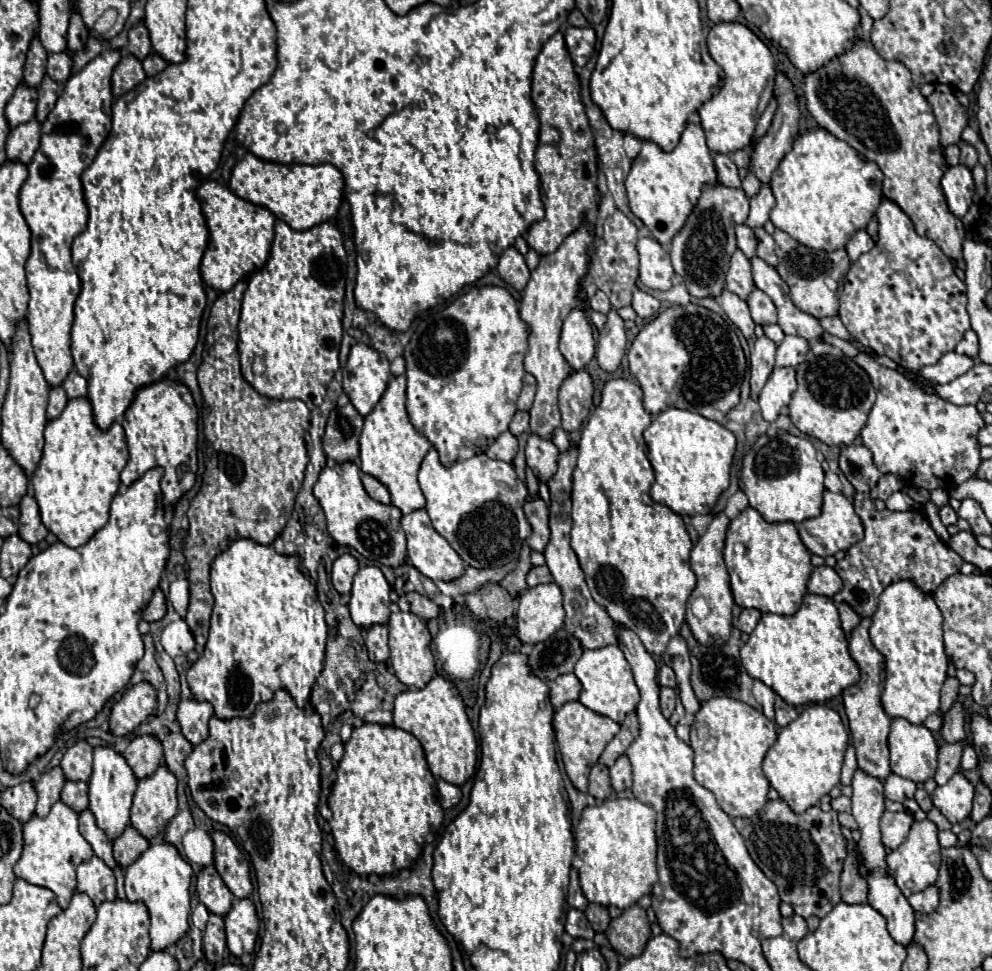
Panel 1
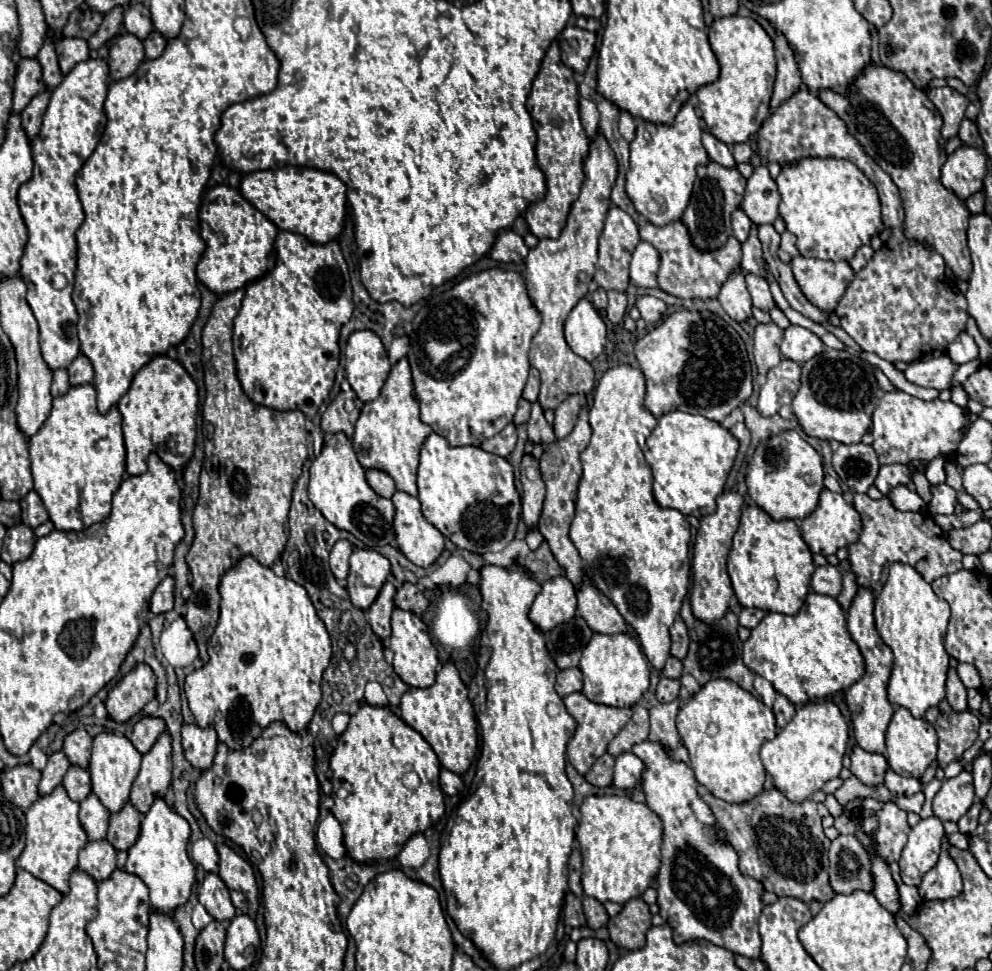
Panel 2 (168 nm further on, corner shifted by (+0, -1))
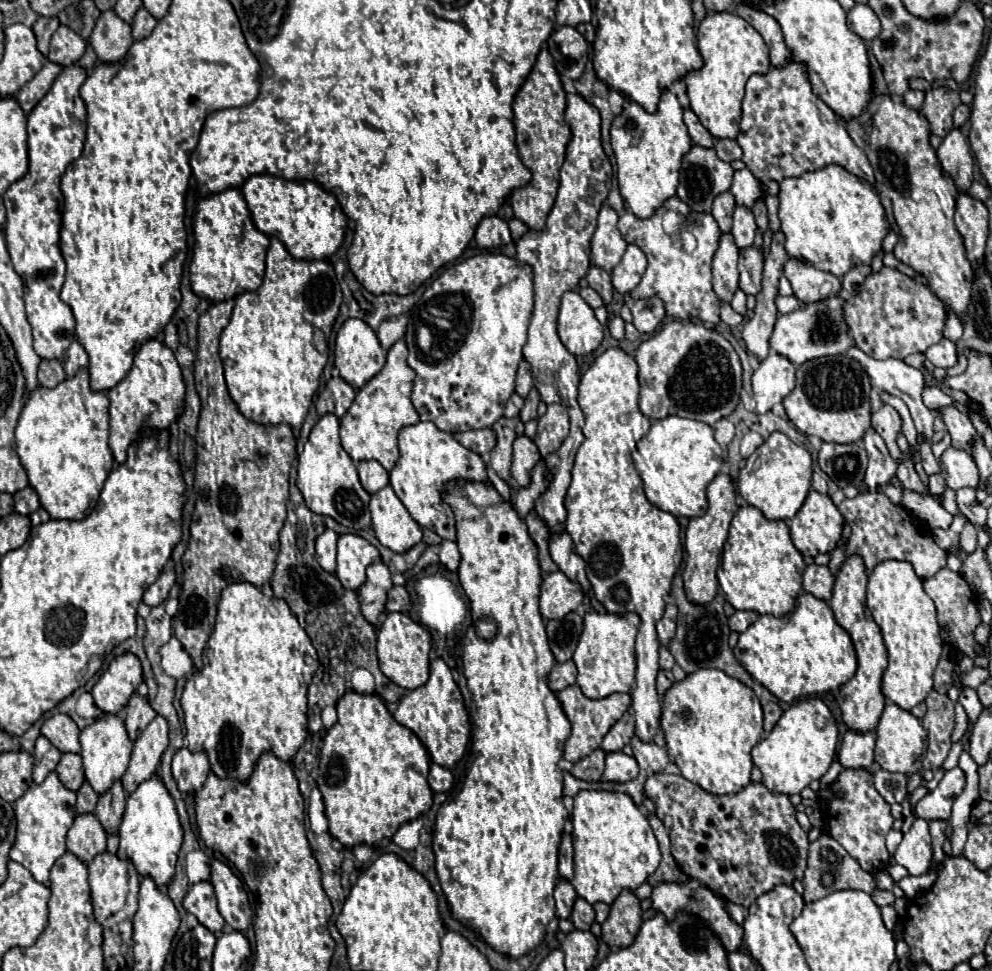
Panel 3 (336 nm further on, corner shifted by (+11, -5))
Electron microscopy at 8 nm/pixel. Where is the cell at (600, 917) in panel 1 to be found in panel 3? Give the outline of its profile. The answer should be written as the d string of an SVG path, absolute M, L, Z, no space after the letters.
M577 898L575 900L575 906L573 906L571 922L575 924L577 930L589 930L591 924L595 922L595 910L593 910L593 906L587 900Z

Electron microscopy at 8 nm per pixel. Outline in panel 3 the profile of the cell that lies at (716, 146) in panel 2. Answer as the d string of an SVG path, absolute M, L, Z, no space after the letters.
M685 108L683 110L683 120L685 120L685 126L689 128L689 134L691 134L691 140L699 146L713 146L715 138L713 134L699 122L699 118L695 116L695 112L691 108Z

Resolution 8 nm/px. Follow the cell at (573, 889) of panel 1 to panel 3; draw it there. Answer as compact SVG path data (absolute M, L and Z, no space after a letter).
M563 834L561 848L559 848L559 876L571 880L573 878L573 846L571 846L571 834Z

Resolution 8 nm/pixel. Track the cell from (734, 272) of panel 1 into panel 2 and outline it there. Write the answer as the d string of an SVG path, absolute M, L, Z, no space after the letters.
M678 220L668 226L646 224L640 228L640 238L650 242L660 252L658 286L664 292L674 294L678 298L716 298L720 286L728 280L728 276L742 270L740 268L740 242L734 236L720 250L698 252L690 242L686 226Z

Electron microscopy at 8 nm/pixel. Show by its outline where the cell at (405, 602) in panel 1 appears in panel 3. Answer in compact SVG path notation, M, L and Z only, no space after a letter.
M393 586L389 590L389 600L387 600L387 606L385 610L387 612L401 612L401 614L407 614L409 612L409 606L411 606L411 600L409 600L409 594L403 586Z

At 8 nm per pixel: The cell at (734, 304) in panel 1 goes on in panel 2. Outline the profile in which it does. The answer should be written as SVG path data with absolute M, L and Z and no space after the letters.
M742 272L732 274L726 280L726 284L722 286L722 290L718 294L718 302L722 304L726 314L740 324L746 322L748 318L752 318L752 300L750 300L750 294L746 290Z

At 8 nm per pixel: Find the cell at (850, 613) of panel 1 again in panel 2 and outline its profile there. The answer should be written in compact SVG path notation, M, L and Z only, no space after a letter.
M840 562L840 570L844 574L844 588L842 588L842 592L840 592L840 596L836 600L842 606L842 610L848 610L852 600L854 600L854 596L856 596L856 592L858 592L858 584L856 584L854 576L848 570L848 562Z

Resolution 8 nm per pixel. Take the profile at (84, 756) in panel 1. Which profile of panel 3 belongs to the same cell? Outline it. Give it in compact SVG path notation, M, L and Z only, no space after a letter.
M53 714L51 718L47 718L41 726L41 734L49 738L49 742L61 752L81 752L79 728L67 714Z

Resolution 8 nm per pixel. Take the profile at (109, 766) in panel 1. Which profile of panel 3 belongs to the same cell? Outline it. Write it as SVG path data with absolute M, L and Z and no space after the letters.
M103 714L93 724L85 726L81 730L79 742L81 742L81 756L83 756L85 778L93 786L93 790L97 794L103 794L115 780L119 780L125 774L125 770L129 766L133 742L127 736L125 720L121 716L117 716L117 714Z

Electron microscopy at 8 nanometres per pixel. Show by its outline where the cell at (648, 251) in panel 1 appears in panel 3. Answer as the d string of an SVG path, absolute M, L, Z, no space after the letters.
M629 244L625 254L623 254L623 258L621 258L621 262L611 272L613 288L617 292L621 292L621 294L631 292L639 284L645 268L647 268L645 254L635 244Z

